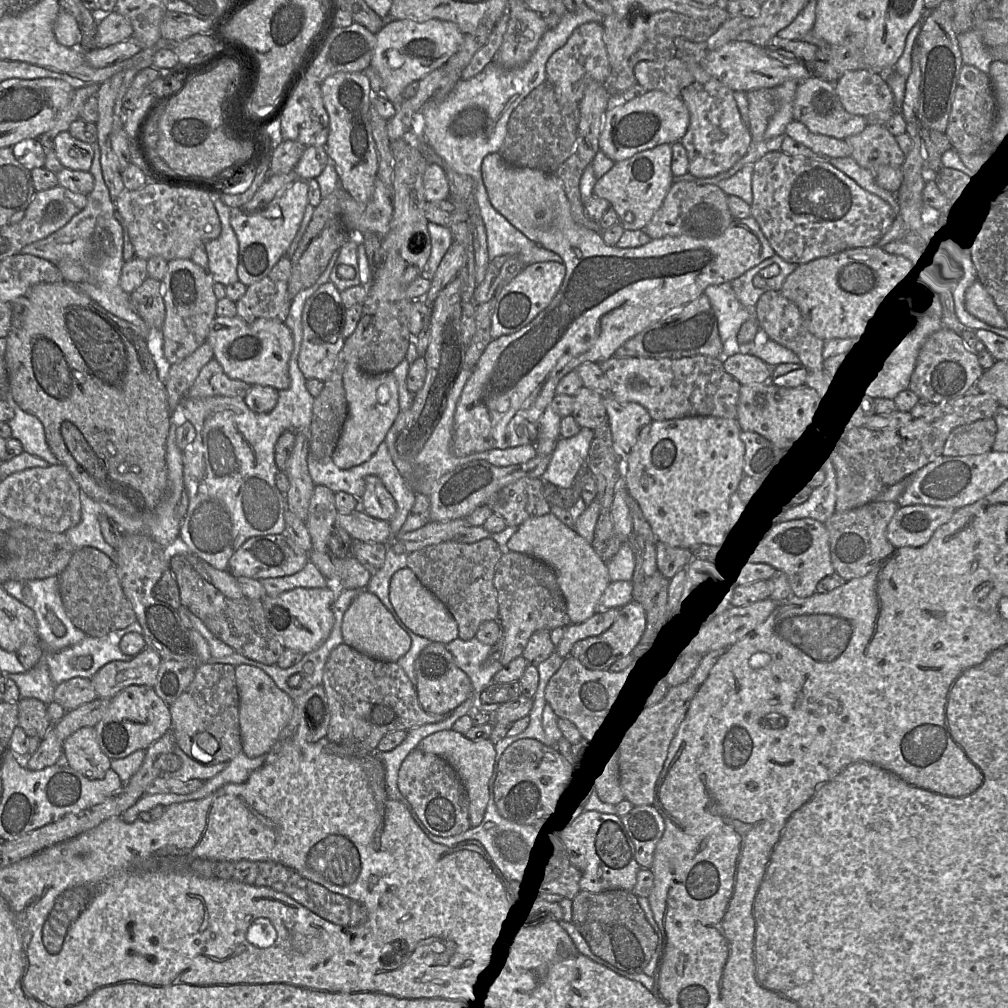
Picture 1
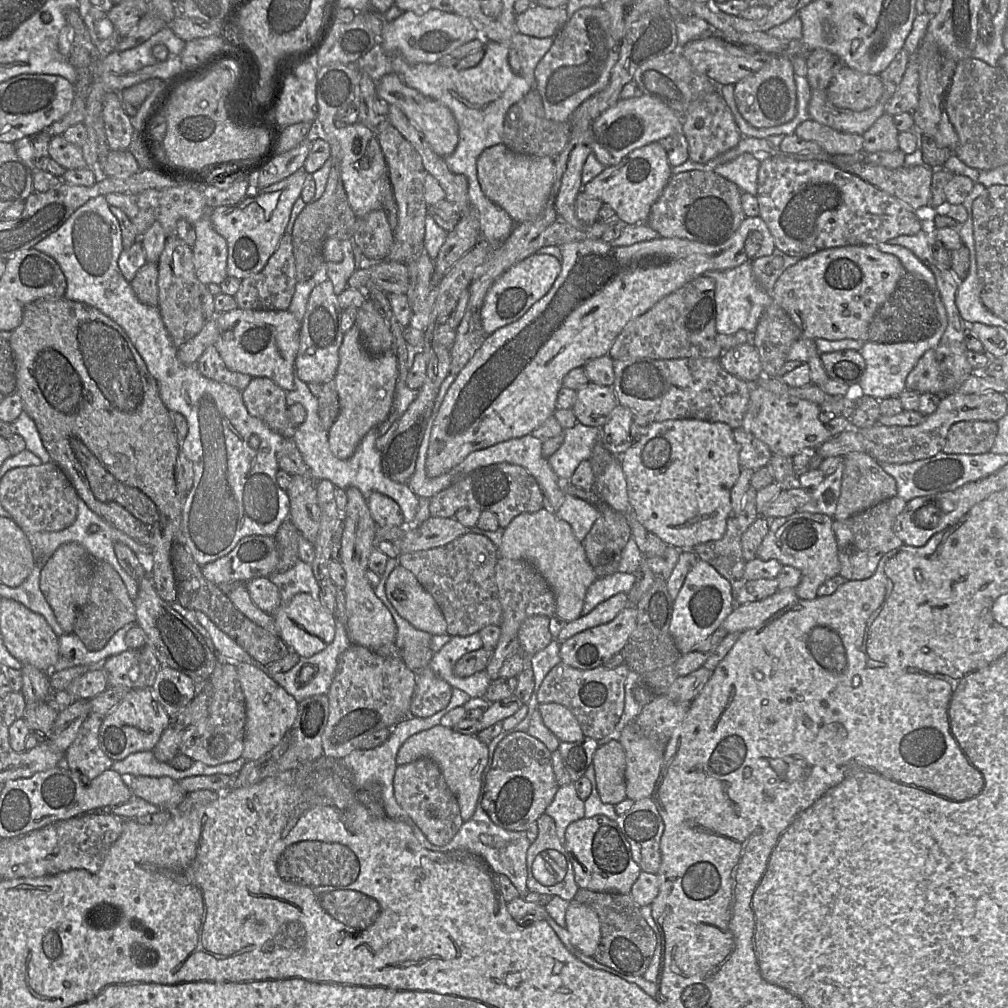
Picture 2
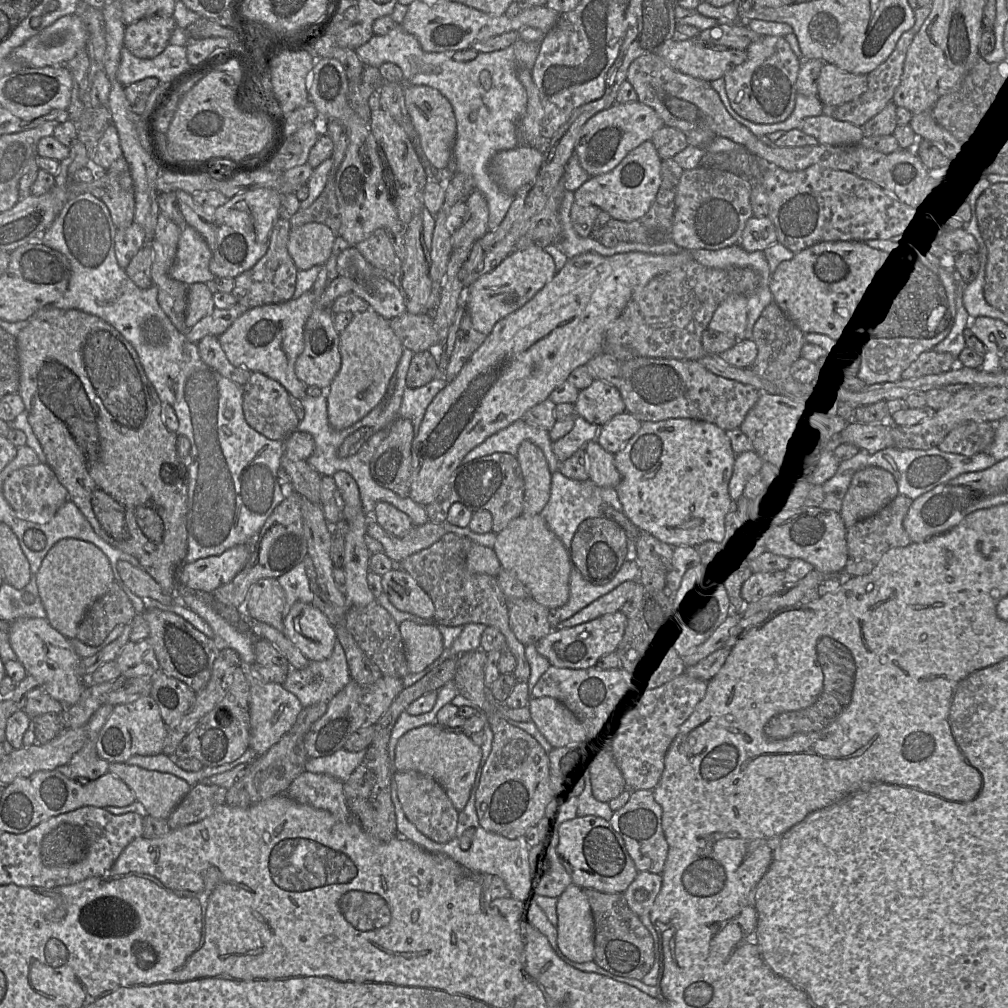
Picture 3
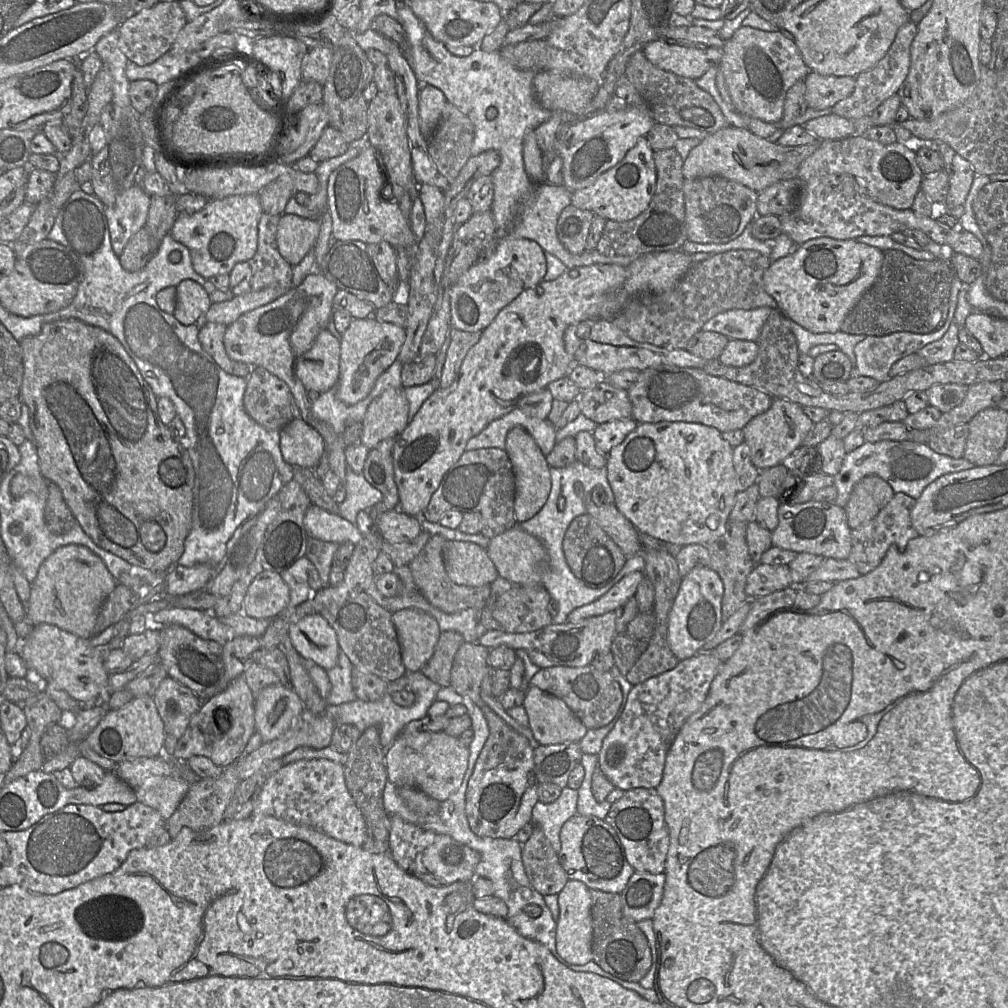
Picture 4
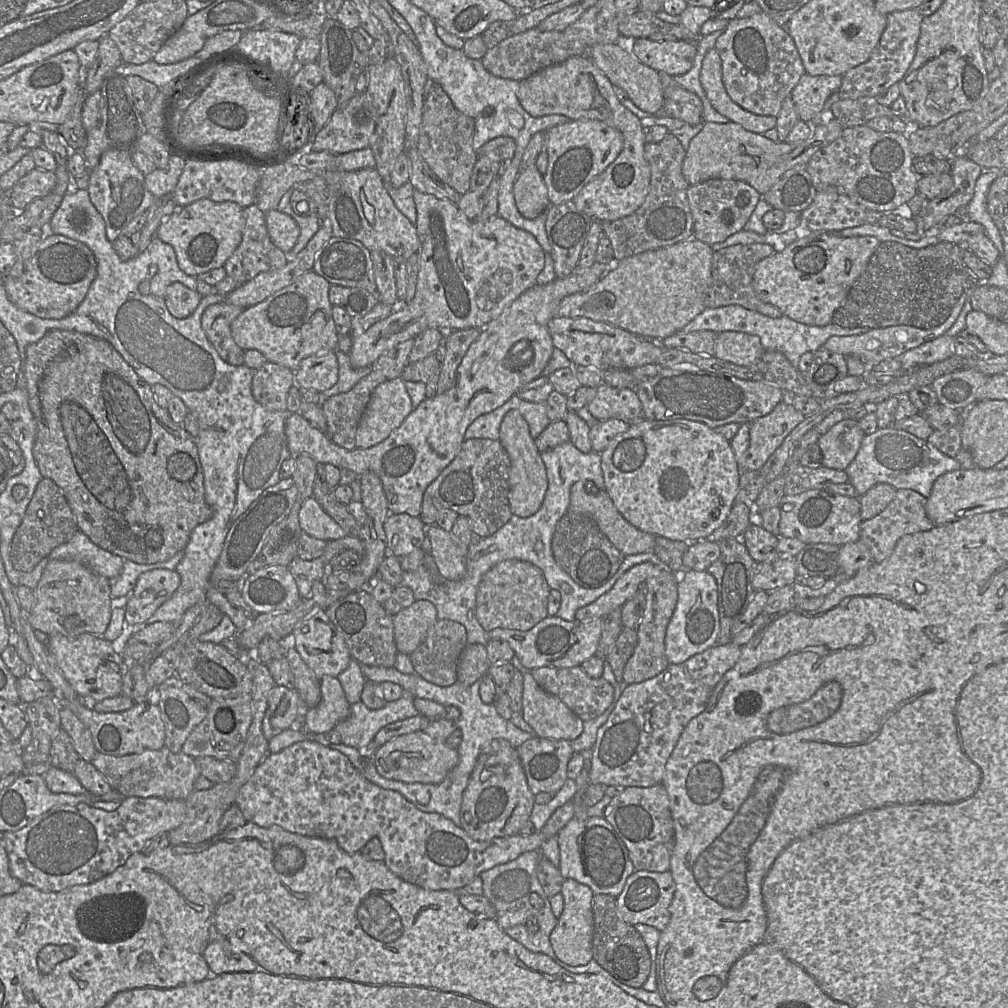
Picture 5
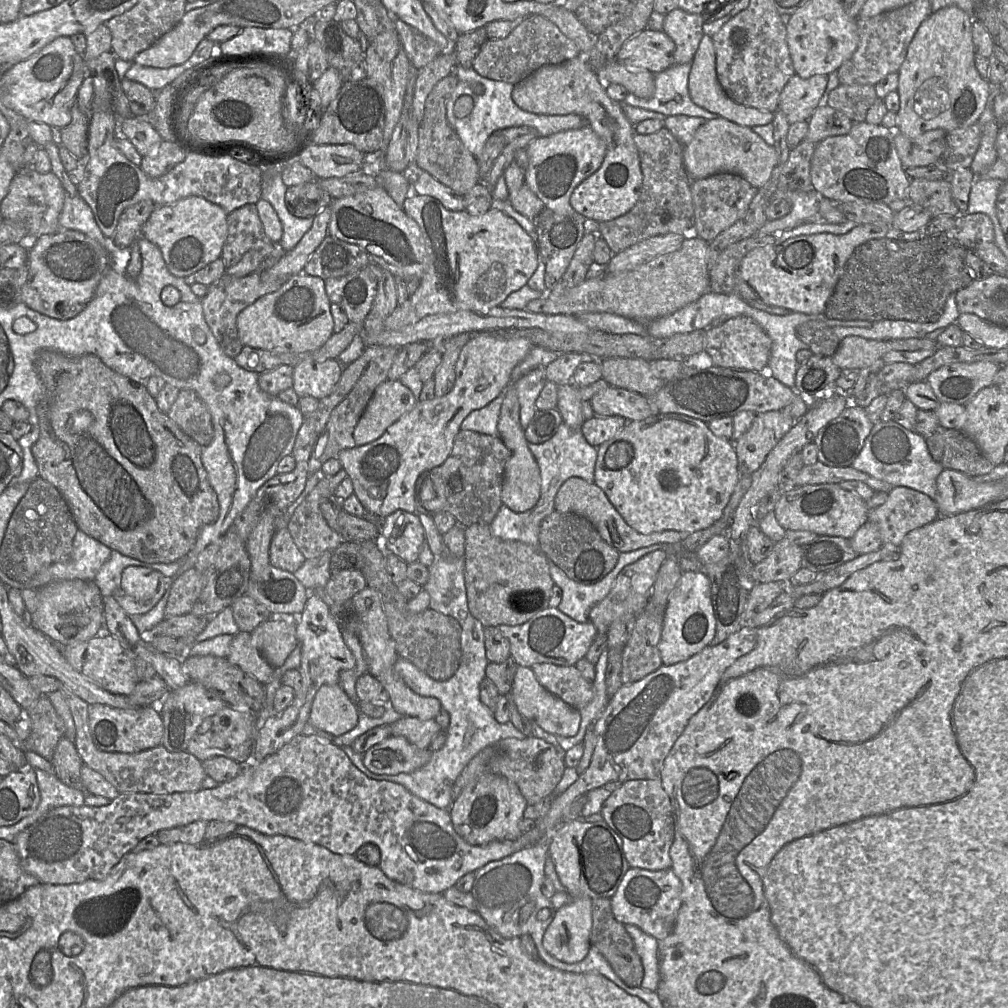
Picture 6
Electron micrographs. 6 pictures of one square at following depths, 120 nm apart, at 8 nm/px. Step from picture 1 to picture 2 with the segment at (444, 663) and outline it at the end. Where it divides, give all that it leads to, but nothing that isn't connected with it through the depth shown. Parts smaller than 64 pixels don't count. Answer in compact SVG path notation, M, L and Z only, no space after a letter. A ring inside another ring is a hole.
M429 666L415 672L415 688L410 705L413 717L426 718L446 708L453 687L438 677Z

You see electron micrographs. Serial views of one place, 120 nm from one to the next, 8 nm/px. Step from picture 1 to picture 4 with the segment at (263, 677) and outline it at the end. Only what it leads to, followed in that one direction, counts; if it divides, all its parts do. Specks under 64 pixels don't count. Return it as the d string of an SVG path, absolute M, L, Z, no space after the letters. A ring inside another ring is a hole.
M281 684L263 688L254 701L255 732L257 731L263 743L270 742L283 735L304 710L304 705L293 689Z

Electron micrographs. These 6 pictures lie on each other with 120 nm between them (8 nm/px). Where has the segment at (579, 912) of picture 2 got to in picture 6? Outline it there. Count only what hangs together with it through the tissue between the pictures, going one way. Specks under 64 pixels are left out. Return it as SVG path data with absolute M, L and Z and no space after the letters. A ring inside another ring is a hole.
M588 896L572 900L556 910L554 919L545 931L543 946L556 959L565 963L580 962L589 953L592 930L592 899Z

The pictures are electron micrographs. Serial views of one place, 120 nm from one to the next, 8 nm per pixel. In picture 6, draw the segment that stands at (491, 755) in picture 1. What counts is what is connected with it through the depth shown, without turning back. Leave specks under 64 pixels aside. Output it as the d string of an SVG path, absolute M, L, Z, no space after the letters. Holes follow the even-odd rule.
M390 735L363 753L363 764L374 774L411 773L431 758L429 748L420 749L402 736Z

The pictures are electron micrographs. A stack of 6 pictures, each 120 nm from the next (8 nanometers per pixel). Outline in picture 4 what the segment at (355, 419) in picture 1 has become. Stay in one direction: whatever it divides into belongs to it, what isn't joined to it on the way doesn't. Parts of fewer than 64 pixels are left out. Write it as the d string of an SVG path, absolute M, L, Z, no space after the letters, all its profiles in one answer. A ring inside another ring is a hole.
M373 316L352 319L340 337L340 371L337 398L347 405L354 405L366 398L377 378L397 359L406 339L406 330L393 323L381 322Z

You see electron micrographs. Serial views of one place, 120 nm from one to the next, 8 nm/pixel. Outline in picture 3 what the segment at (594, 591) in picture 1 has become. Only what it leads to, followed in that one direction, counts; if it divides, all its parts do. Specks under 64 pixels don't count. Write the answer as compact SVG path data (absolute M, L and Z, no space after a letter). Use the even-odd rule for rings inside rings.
M540 514L521 515L510 521L506 528L497 534L493 550L501 567L513 573L539 604L549 609L558 609L568 602L572 569L570 553Z

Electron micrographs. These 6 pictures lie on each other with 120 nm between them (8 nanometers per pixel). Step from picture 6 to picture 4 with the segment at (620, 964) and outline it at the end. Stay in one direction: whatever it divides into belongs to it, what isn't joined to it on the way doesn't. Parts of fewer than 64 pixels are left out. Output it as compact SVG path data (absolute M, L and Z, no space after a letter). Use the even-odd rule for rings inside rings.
M591 890L591 915L592 915L592 960L604 971L625 981L639 982L648 973L652 964L652 955L645 934L635 921L627 918L622 909L620 894Z

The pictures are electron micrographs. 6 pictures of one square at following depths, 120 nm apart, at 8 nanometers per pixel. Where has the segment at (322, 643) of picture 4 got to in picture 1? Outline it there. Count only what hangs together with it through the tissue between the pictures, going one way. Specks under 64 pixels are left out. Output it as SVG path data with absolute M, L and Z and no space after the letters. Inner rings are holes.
M329 585L324 588L298 587L277 596L266 595L261 601L268 629L286 649L306 654L317 649L330 635L335 618L332 605L338 590Z

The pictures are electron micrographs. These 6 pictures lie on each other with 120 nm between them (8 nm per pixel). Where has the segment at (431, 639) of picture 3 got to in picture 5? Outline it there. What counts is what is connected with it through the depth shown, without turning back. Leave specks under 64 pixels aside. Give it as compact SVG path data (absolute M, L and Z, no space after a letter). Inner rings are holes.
M415 600L392 616L398 653L410 655L426 638L437 621L436 608L427 600Z

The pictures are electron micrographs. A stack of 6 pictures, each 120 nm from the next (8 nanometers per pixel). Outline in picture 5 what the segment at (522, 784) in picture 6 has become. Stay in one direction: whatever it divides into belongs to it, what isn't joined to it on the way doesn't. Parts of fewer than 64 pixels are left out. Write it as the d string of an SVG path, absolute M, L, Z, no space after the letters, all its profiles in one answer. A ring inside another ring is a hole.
M533 736L517 747L529 789L534 795L540 792L557 793L562 788L568 779L568 762L575 753L571 741Z

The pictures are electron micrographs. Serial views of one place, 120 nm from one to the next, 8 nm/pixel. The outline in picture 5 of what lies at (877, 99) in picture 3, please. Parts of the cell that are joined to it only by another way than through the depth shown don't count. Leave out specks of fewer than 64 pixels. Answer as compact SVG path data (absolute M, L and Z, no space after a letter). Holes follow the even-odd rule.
M908 9L889 13L886 15L886 19L885 30L870 58L842 76L842 84L838 90L840 100L876 98L893 84L899 83L909 69L916 53L923 17L917 9Z

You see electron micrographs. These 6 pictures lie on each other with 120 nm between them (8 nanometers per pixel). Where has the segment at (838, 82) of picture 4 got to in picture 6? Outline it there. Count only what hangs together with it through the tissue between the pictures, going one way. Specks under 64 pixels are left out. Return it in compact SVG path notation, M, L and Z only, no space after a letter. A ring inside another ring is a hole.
M794 74L789 79L780 94L778 109L786 115L790 125L810 119L819 106L827 83L827 75L814 75L804 79Z

